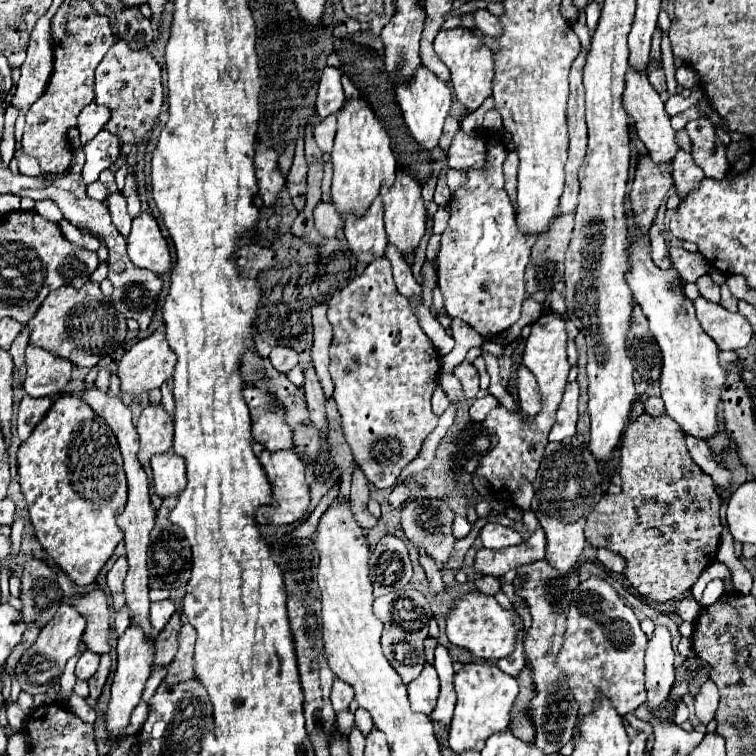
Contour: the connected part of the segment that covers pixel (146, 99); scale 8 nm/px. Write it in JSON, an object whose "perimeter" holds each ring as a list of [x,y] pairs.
{"perimeter":[[[117,40],[95,70],[95,104],[107,106],[111,110],[105,130],[119,136],[121,144],[137,146],[143,142],[143,138],[155,126],[163,104],[161,70],[153,56],[145,48],[135,52],[125,42]]]}

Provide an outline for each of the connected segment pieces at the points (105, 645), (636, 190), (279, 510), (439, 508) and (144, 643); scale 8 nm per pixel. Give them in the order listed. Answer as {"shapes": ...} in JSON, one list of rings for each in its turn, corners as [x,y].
{"shapes":[[[[95,588],[81,596],[69,596],[67,602],[77,608],[87,620],[87,628],[83,632],[83,642],[89,650],[97,654],[107,654],[109,646],[109,602],[103,590]]],[[[641,154],[637,158],[635,182],[629,198],[631,198],[633,212],[637,214],[637,222],[641,222],[645,230],[649,230],[655,212],[671,186],[673,186],[671,166],[653,162],[649,154]]],[[[263,450],[259,454],[259,462],[267,474],[267,480],[271,484],[271,494],[277,506],[261,506],[255,512],[255,520],[259,524],[291,524],[305,516],[307,504],[309,504],[309,482],[307,482],[307,468],[299,460],[299,456],[293,450],[277,450],[269,452]]],[[[415,498],[405,502],[401,510],[401,526],[407,540],[413,542],[415,548],[425,550],[425,554],[431,556],[439,568],[445,566],[445,562],[451,558],[455,550],[457,540],[453,536],[453,518],[455,518],[455,512],[441,498]]],[[[129,626],[125,634],[117,640],[117,670],[111,684],[111,700],[107,706],[107,732],[111,744],[117,744],[123,736],[123,730],[129,726],[129,718],[133,708],[141,702],[141,692],[145,688],[145,682],[151,674],[153,664],[153,644],[149,638],[143,636],[141,630]]]]}

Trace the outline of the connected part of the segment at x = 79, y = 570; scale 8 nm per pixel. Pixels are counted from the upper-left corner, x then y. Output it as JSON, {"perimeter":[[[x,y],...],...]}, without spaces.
{"perimeter":[[[63,394],[53,400],[43,420],[21,444],[17,462],[21,492],[27,502],[35,536],[41,542],[43,550],[77,586],[91,584],[105,562],[111,558],[115,546],[123,540],[123,530],[117,526],[117,514],[121,514],[121,510],[125,508],[127,482],[117,438],[109,430],[107,422],[97,416],[93,408],[89,408],[81,398]]]}

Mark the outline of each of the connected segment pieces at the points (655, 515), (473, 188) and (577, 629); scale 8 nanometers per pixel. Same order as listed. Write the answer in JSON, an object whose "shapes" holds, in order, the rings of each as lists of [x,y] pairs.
{"shapes":[[[[641,414],[625,428],[621,440],[621,494],[603,496],[595,510],[587,516],[585,536],[595,548],[607,548],[627,562],[627,580],[641,596],[649,596],[655,602],[665,602],[691,590],[701,572],[715,560],[721,520],[721,498],[715,494],[713,480],[705,474],[689,456],[681,426],[669,416],[651,418]]],[[[459,130],[453,138],[453,144],[447,152],[447,164],[457,170],[467,170],[467,182],[451,196],[449,210],[451,218],[441,238],[441,248],[435,260],[437,270],[437,284],[441,288],[445,310],[449,316],[461,318],[473,330],[477,330],[483,338],[495,338],[499,332],[507,330],[511,324],[519,320],[521,304],[525,300],[525,266],[529,262],[531,246],[525,236],[517,230],[515,224],[515,210],[511,204],[509,194],[503,188],[503,170],[501,164],[505,160],[505,146],[495,142],[489,132],[481,132],[477,136],[467,136]]],[[[591,576],[573,590],[567,630],[555,664],[565,674],[569,692],[579,704],[579,718],[593,712],[595,700],[601,694],[611,702],[619,716],[633,712],[641,702],[647,700],[643,664],[645,648],[647,636],[641,630],[637,616],[619,598],[609,582]]]]}

